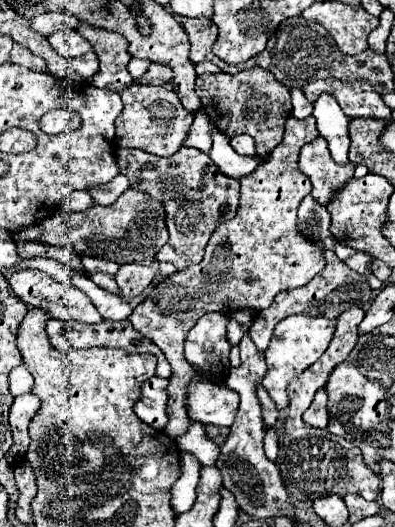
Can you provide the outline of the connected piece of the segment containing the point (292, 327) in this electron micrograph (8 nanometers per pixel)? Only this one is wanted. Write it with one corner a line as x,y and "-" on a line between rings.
308,313
290,315
274,327
270,347
264,351
266,363
268,363
268,371
264,375
264,389
268,391
268,395
272,397
272,401
276,403
278,409
288,407
288,393
286,393
288,383
294,377
298,377
298,373
306,371
312,363
316,363
320,359
320,355
328,349
332,337
334,337
334,329
336,329
336,319
326,319
322,315
314,317

